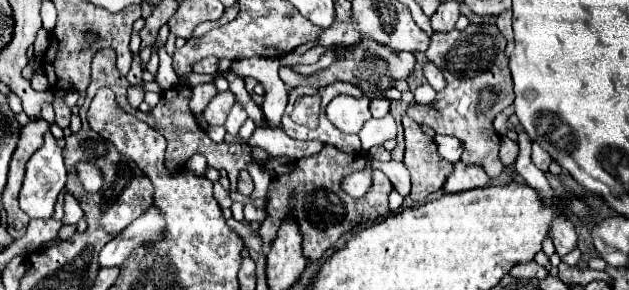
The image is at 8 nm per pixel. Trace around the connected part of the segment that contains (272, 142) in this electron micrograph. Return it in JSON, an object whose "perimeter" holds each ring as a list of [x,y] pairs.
{"perimeter":[[[259,127],[253,131],[247,143],[253,147],[265,149],[273,157],[287,155],[291,159],[315,155],[323,149],[321,141],[295,141],[289,135],[285,135],[285,131],[281,129],[259,129]]]}

